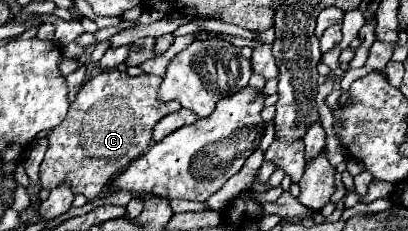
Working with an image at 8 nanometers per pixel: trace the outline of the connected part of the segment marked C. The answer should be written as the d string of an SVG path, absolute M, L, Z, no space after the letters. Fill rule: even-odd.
M105 71L95 75L91 81L87 81L79 93L77 99L69 105L69 113L63 119L61 125L57 125L49 133L49 149L45 153L45 159L41 163L41 187L43 189L55 189L61 183L69 183L71 191L77 195L85 195L87 201L93 201L103 187L111 181L111 177L119 175L131 161L141 157L149 145L151 145L151 131L159 119L163 119L169 113L179 111L179 103L159 103L157 101L157 91L159 91L161 77L155 75L139 75L139 77L129 77L123 71Z

